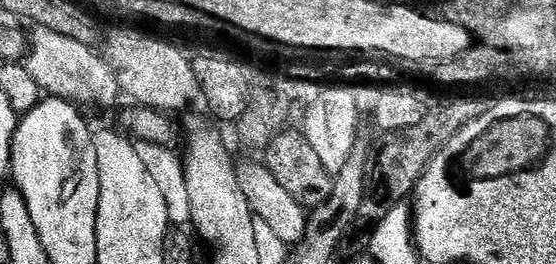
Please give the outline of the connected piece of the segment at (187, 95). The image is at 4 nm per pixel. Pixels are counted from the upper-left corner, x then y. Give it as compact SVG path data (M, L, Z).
M119 29L108 37L106 34L101 56L109 63L113 75L117 75L120 94L124 98L132 97L136 106L175 115L178 109L185 108L194 97L200 96L199 84L191 66L192 58L186 57L177 46L167 41L134 33L131 29Z

